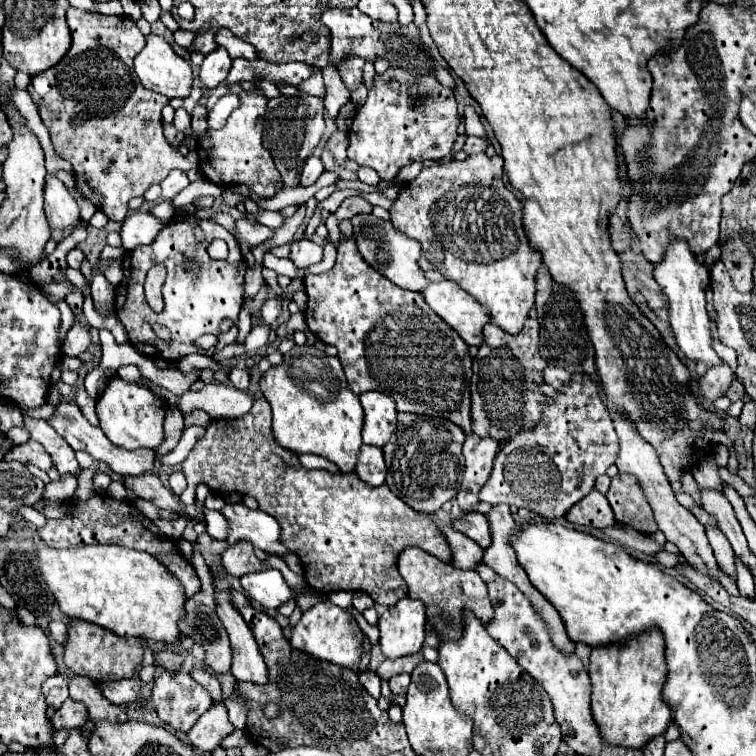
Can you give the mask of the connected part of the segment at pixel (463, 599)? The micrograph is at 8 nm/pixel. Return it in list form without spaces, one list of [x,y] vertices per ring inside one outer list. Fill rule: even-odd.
[[[407,547],[399,555],[399,573],[409,587],[409,597],[421,599],[427,607],[429,623],[435,627],[441,641],[459,639],[463,635],[463,613],[465,609],[475,609],[475,615],[487,623],[493,617],[493,607],[487,597],[487,585],[477,571],[455,569],[449,563],[439,561],[437,557],[425,553],[417,547]]]

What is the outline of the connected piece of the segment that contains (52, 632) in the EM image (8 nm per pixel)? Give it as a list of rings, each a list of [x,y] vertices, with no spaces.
[[[51,621],[49,623],[49,637],[57,643],[65,643],[67,639],[67,625],[63,621]]]

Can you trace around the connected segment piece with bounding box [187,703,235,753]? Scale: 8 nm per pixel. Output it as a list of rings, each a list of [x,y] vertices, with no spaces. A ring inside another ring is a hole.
[[[215,703],[207,713],[203,713],[199,717],[199,721],[189,729],[187,737],[191,741],[191,745],[199,751],[207,751],[211,753],[215,747],[219,747],[219,743],[233,733],[235,727],[231,725],[229,717],[227,717],[227,709],[223,703]]]

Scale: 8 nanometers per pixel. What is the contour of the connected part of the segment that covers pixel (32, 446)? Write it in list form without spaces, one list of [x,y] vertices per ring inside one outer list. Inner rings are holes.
[[[29,439],[25,445],[17,445],[13,447],[13,451],[9,451],[5,455],[7,461],[21,461],[21,463],[33,463],[43,471],[49,471],[53,467],[51,455],[33,439]]]

